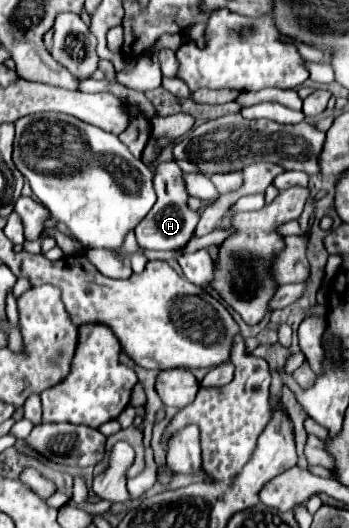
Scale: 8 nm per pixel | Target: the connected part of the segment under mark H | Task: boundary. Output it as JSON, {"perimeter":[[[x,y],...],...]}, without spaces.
{"perimeter":[[[164,162],[158,166],[154,174],[154,190],[156,190],[156,204],[152,210],[142,218],[142,222],[136,226],[136,240],[140,248],[144,250],[176,250],[182,248],[194,234],[194,228],[198,224],[198,216],[194,210],[188,208],[188,192],[184,188],[182,170],[176,166],[176,162]]]}

